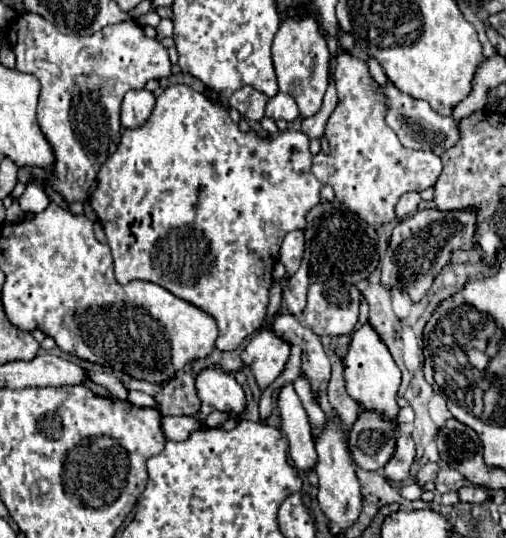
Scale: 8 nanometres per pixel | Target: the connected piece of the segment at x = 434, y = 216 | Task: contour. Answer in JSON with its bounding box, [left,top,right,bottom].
[381,208,475,302]

